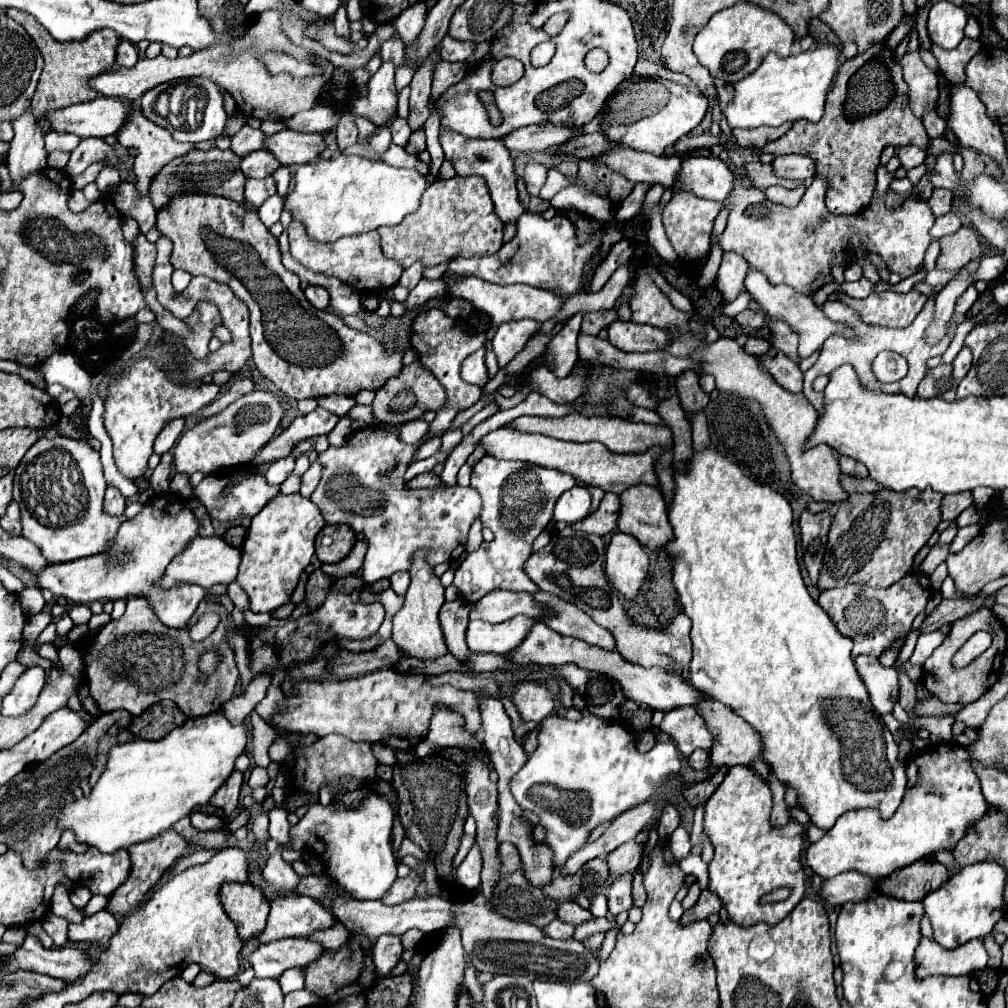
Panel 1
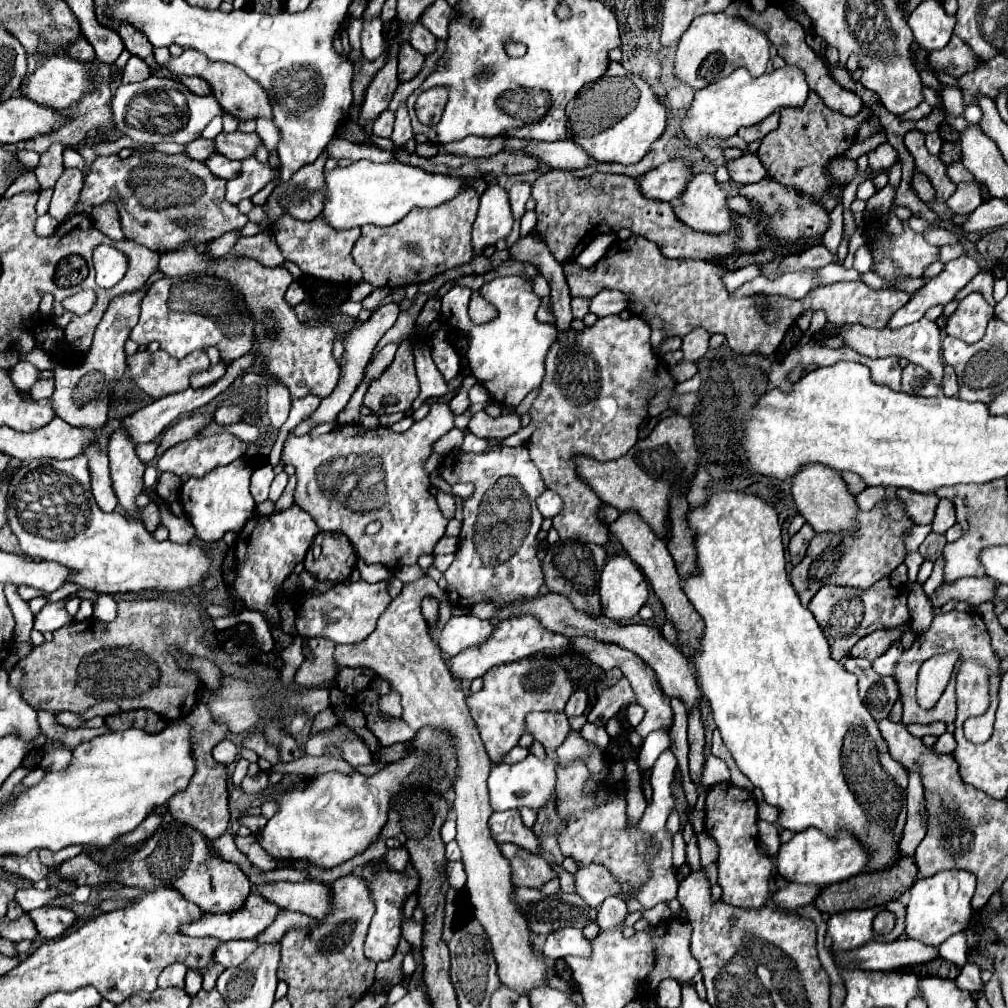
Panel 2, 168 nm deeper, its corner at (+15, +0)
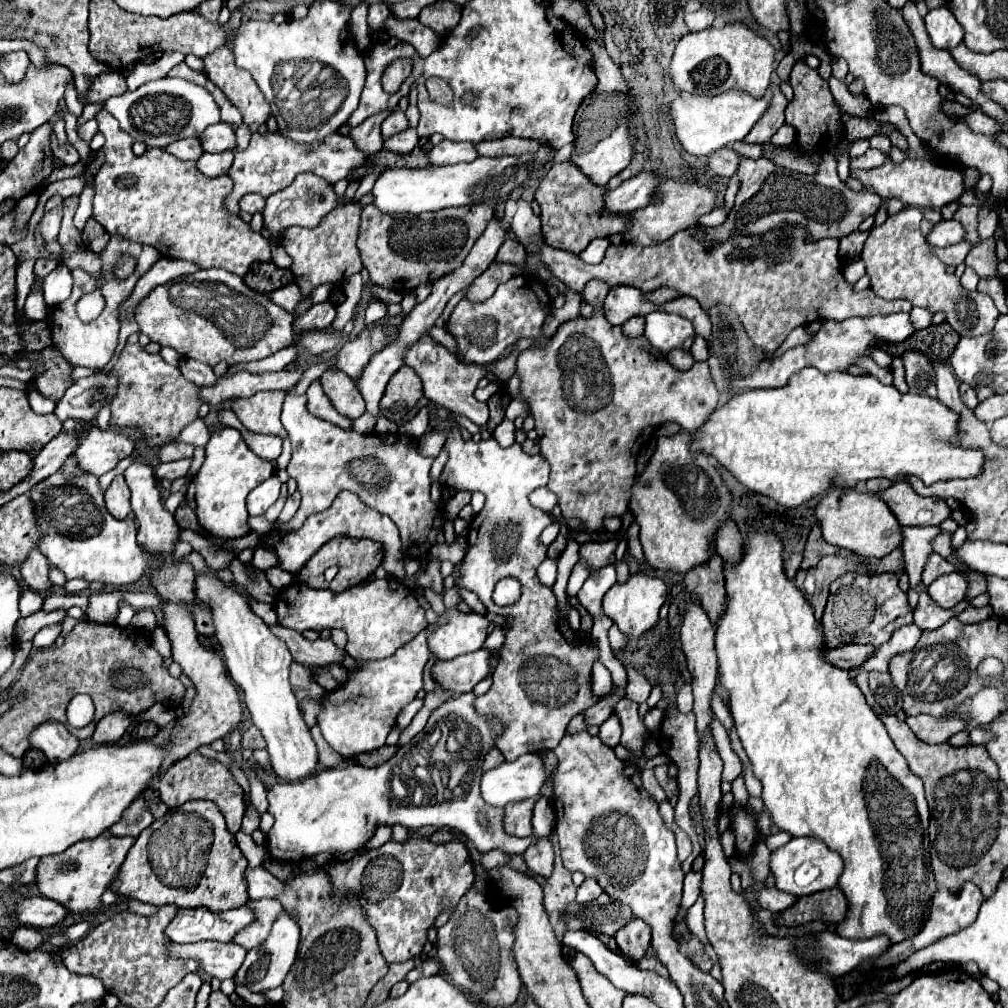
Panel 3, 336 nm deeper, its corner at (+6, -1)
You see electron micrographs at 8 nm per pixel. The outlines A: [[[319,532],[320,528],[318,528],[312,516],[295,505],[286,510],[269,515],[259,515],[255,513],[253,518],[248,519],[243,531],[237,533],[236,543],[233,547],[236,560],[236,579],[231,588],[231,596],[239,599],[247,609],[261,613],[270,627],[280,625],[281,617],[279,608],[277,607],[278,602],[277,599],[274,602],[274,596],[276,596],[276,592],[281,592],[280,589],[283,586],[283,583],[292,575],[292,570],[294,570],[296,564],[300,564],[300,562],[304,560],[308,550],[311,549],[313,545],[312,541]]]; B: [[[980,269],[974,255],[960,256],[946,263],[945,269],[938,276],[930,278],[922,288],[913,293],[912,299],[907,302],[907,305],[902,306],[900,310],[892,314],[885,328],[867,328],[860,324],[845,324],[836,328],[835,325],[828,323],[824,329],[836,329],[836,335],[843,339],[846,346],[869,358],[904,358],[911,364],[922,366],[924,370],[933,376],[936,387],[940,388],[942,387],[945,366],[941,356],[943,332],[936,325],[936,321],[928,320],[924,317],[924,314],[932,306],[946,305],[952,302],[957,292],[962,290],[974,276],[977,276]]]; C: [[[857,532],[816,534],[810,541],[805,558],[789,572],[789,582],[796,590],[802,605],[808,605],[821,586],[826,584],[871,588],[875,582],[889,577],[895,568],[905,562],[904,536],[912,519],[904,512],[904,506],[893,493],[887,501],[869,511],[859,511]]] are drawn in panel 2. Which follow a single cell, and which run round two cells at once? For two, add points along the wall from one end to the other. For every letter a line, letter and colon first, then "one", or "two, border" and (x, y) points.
A: one
B: two, border (923, 317), (895, 329), (885, 327)
C: one

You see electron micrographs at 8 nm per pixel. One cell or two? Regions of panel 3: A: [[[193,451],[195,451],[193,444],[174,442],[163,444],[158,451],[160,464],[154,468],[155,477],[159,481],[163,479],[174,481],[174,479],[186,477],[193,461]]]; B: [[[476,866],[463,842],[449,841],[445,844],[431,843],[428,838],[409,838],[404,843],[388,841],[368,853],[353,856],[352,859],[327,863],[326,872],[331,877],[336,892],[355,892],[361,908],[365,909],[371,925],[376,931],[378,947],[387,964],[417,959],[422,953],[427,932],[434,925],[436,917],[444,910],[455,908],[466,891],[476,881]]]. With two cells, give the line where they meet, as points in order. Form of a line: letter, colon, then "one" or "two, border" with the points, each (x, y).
A: two, border (191, 456), (175, 460), (160, 462)
B: one

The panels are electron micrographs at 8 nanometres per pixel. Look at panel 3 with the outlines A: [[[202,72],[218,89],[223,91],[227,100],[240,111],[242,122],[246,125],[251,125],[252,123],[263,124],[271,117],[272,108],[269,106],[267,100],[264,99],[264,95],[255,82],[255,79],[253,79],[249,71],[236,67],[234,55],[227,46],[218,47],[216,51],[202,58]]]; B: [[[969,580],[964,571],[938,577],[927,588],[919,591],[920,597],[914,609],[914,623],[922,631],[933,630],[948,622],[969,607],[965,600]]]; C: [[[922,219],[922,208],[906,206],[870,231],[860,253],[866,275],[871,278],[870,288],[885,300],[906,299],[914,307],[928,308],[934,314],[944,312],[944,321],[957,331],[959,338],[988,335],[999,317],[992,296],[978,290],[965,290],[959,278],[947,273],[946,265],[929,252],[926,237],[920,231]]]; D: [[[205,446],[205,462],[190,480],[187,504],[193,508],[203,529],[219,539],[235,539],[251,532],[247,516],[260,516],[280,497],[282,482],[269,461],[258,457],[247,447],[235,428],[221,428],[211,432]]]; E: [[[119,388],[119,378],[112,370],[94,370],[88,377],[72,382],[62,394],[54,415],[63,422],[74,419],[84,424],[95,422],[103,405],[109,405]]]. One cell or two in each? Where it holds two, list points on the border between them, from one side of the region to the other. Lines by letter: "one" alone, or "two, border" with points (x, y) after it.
A: one
B: two, border (926, 589), (927, 593), (945, 609), (963, 600)
C: one
D: two, border (275, 473), (263, 480), (246, 497), (245, 509), (247, 515)
E: one

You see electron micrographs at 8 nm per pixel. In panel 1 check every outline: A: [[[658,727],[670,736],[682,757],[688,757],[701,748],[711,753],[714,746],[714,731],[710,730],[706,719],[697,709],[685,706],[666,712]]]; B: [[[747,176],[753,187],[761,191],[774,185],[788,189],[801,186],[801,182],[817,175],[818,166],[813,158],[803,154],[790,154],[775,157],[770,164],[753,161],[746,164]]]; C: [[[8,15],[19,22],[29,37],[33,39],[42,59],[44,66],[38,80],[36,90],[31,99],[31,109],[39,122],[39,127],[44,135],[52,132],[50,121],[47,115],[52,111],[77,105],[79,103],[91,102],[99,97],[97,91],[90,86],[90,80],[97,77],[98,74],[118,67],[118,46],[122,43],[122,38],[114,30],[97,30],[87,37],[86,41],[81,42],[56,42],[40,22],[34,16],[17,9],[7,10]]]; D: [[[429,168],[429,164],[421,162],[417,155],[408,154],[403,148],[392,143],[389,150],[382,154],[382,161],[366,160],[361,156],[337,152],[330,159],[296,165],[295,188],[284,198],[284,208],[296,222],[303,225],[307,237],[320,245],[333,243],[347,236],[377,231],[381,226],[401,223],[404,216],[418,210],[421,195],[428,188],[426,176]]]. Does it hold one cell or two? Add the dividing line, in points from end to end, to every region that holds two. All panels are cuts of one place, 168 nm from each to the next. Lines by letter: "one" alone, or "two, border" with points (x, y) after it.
A: one
B: two, border (772, 163), (771, 166), (780, 176), (800, 182)
C: one
D: two, border (382, 161), (384, 160), (390, 165), (397, 167), (414, 169), (425, 177)

